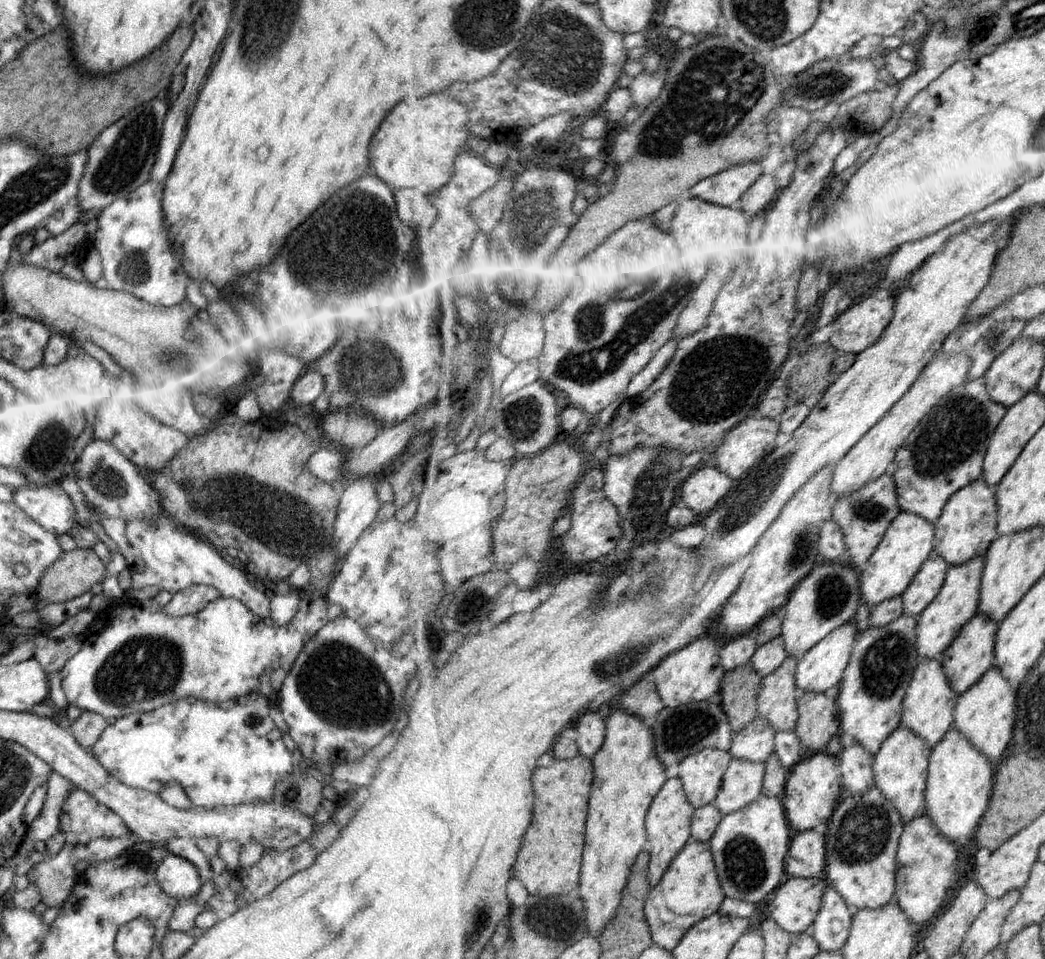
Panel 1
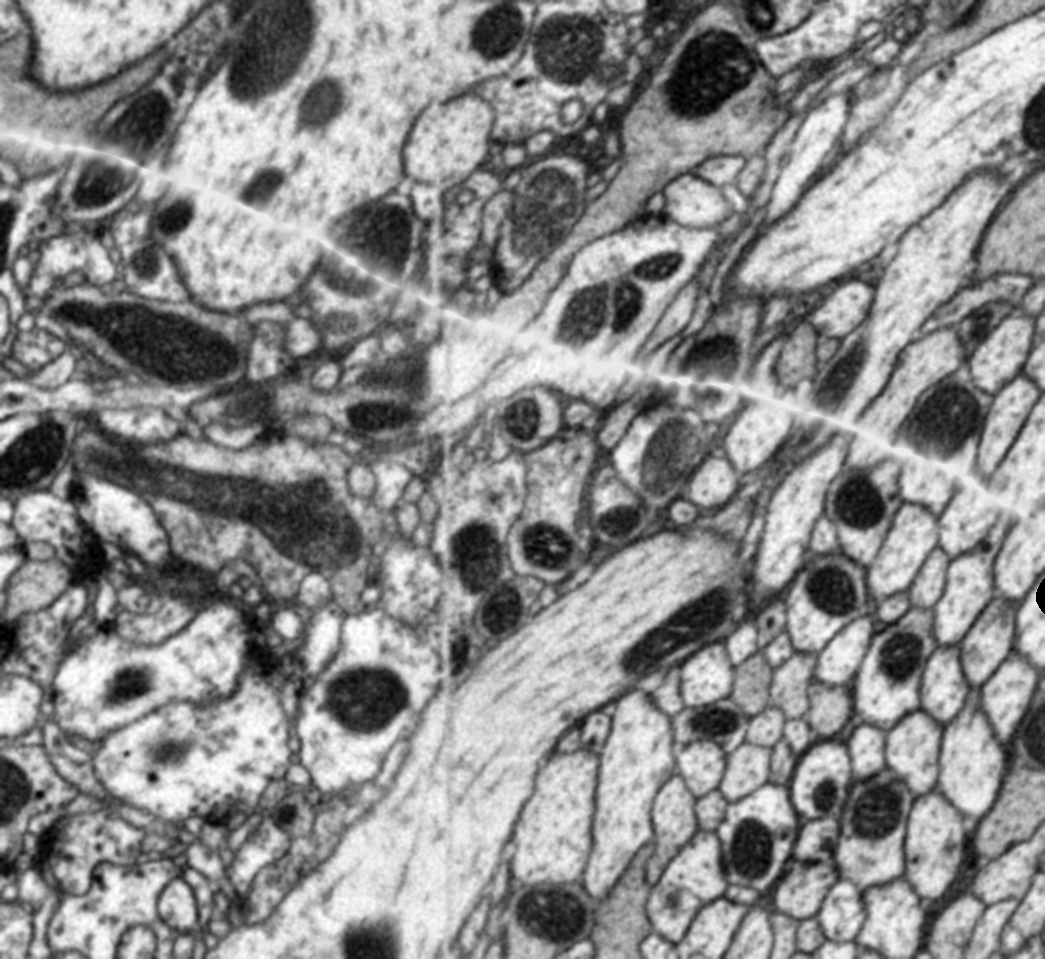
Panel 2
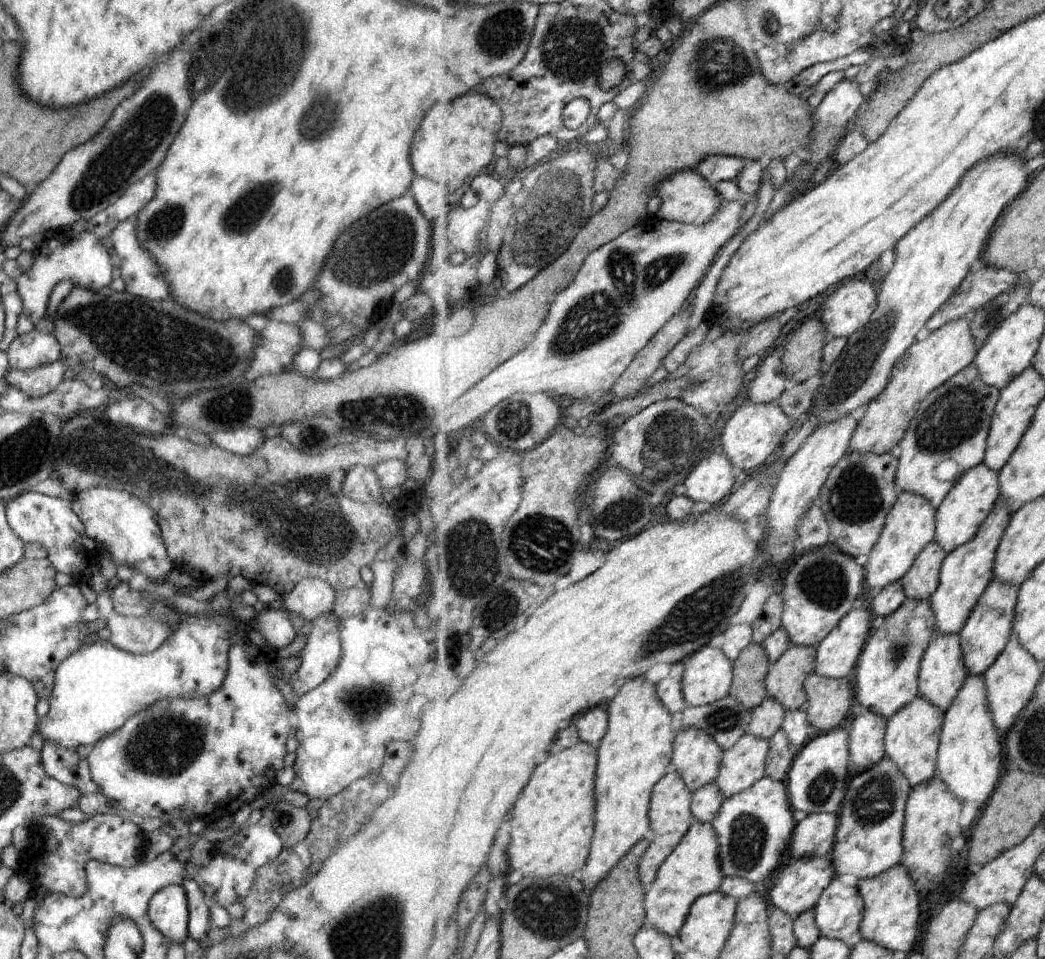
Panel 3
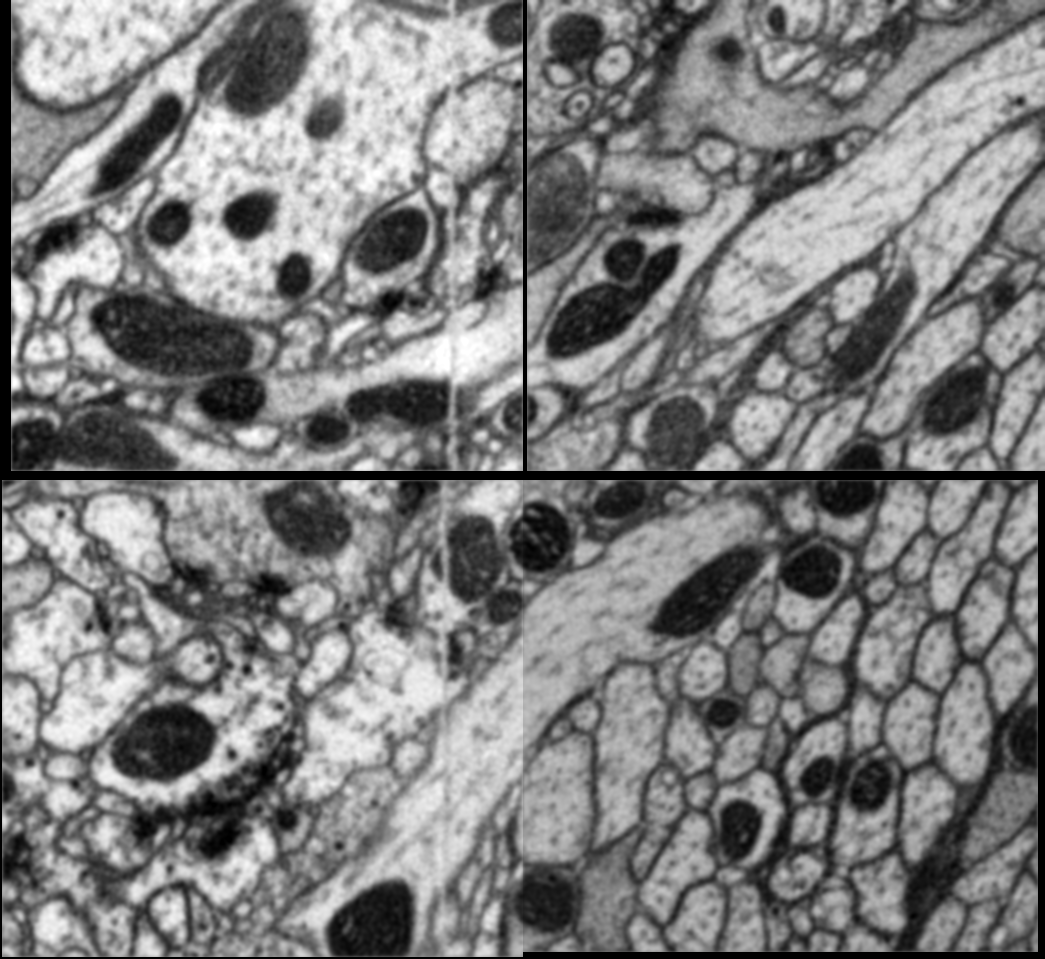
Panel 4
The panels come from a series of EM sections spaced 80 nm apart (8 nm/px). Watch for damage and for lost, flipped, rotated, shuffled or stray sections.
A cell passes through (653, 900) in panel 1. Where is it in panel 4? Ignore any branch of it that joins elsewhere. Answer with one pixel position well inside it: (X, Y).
(690, 858)

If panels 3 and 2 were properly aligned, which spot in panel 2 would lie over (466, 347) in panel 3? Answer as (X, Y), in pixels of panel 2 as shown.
(471, 348)

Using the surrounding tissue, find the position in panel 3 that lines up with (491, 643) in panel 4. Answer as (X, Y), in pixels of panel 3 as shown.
(489, 646)

